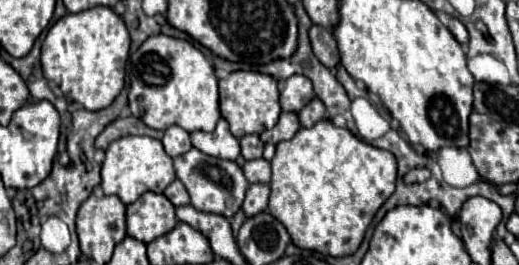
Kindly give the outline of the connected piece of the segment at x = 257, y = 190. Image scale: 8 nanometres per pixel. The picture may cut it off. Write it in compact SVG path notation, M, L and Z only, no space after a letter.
M251 184L243 202L243 210L247 216L255 216L267 208L269 200L269 184Z

